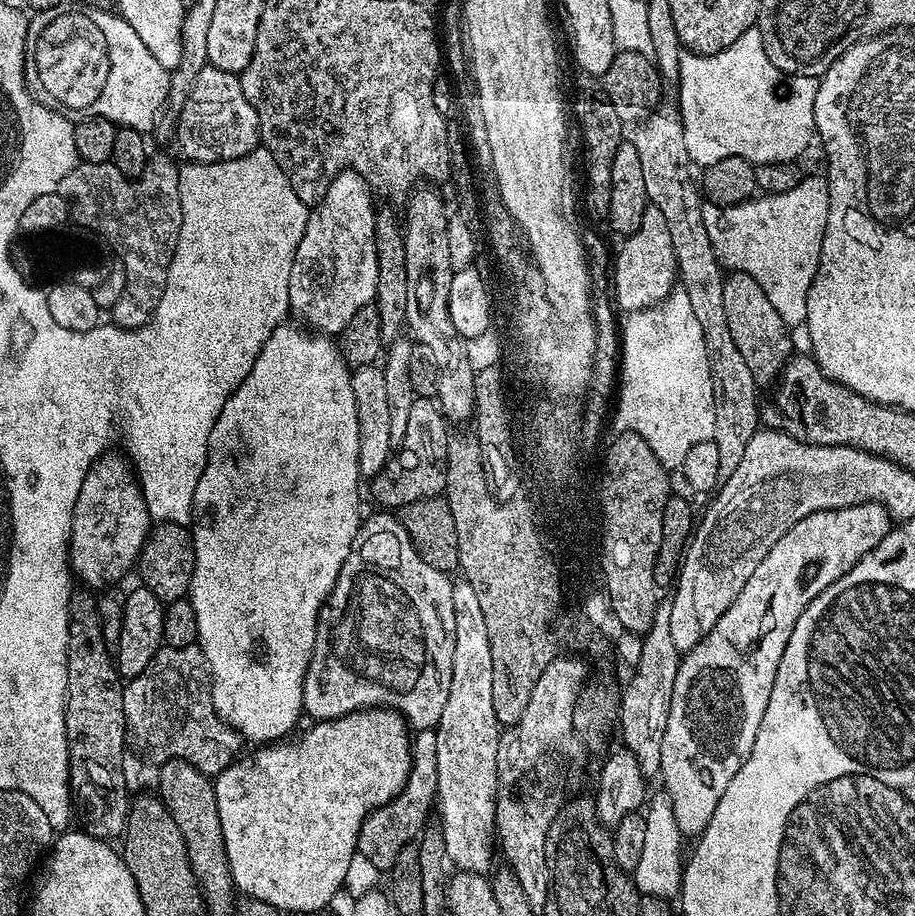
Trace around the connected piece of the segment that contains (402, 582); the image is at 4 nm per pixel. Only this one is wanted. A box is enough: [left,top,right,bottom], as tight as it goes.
[302,510,454,729]

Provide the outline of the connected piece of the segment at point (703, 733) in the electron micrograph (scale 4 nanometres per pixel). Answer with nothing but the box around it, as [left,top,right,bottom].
[659,504,889,837]

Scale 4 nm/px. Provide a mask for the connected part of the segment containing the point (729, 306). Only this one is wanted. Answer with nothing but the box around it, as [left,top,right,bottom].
[722,271,794,385]

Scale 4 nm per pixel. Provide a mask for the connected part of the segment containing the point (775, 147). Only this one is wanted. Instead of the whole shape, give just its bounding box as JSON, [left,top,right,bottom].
[678,27,818,170]

